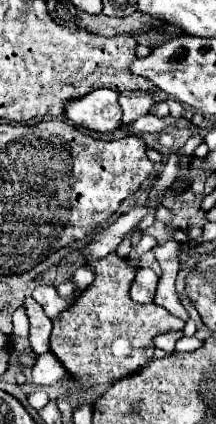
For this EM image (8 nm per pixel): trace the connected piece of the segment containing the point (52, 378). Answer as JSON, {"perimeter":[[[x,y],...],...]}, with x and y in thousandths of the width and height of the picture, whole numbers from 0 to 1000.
{"perimeter":[[[213,828],[213,833],[176,837],[139,899],[167,908],[250,908],[269,899],[296,899],[306,889],[315,889],[306,866],[250,842],[241,828]]]}

